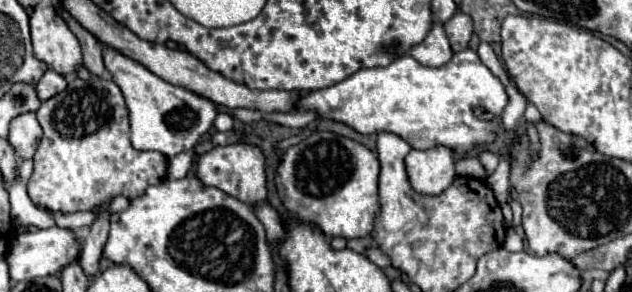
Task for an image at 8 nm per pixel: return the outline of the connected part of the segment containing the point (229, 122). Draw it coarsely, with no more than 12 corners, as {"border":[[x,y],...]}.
{"border":[[219,113],[214,127],[220,131],[233,128],[233,117],[229,113]]}

